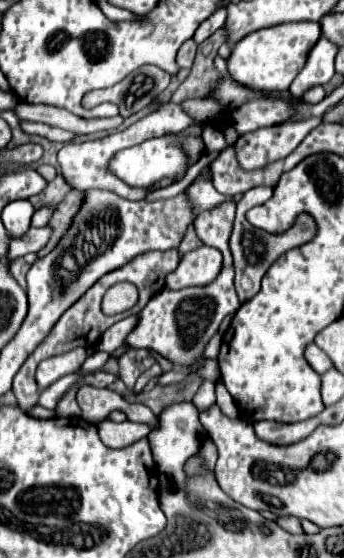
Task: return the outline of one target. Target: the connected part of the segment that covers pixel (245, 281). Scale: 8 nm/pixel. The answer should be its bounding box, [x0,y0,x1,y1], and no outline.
[229,186,297,302]

